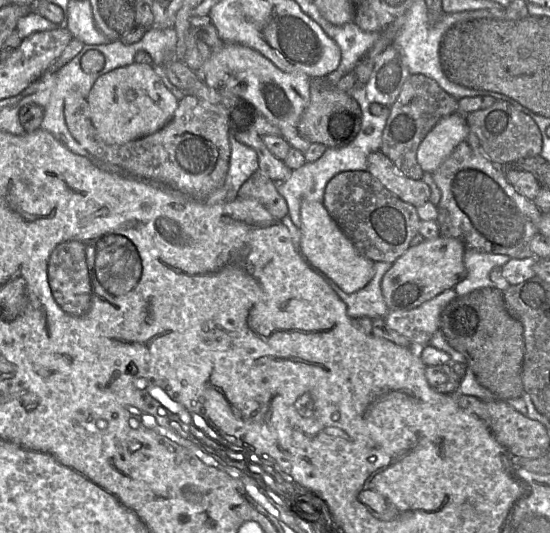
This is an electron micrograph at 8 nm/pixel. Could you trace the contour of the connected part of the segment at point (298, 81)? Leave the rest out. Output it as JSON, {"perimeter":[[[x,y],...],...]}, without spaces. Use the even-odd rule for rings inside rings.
{"perimeter":[[[224,43],[196,73],[210,88],[229,92],[252,104],[280,129],[291,147],[303,154],[308,150],[311,143],[300,136],[298,124],[310,100],[311,77],[302,72],[283,72],[258,51],[237,43]]]}

